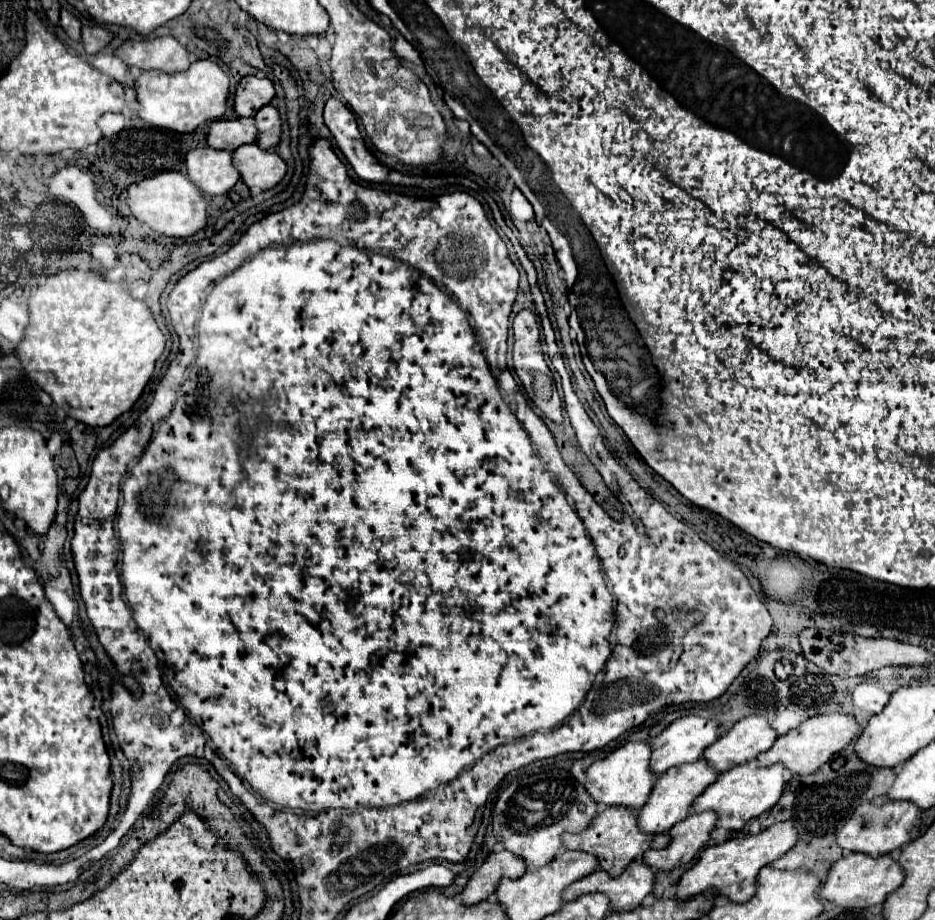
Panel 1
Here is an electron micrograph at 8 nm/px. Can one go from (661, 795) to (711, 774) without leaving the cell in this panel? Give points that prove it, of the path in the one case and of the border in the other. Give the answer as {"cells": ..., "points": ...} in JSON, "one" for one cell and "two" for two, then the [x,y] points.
{"cells":"one","points":[[686,786]]}

